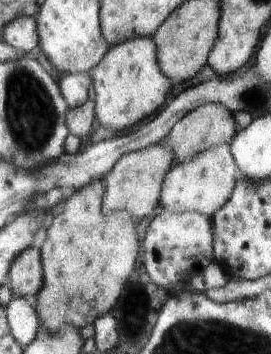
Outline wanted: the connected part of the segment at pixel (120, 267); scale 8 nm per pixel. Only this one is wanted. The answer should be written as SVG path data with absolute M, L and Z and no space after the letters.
M93 181L76 193L66 192L57 206L53 222L46 232L46 238L40 249L40 261L43 271L43 284L36 294L36 310L40 326L50 335L56 335L70 325L81 329L97 317L109 313L117 304L125 282L135 270L135 260L139 252L139 242L135 231L135 222L126 211L113 211L105 215L102 212L104 184Z

